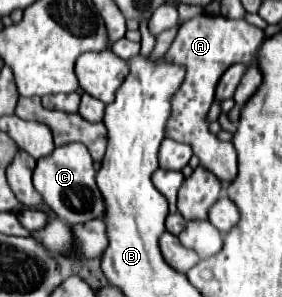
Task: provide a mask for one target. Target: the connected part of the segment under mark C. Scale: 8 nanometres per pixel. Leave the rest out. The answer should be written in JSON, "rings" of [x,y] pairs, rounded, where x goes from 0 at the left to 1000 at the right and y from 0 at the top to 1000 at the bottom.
{"rings":[[[238,481],[195,495],[195,508],[131,535],[131,562],[117,576],[117,623],[145,650],[152,677],[202,717],[202,731],[245,758],[301,751],[365,731],[372,717],[358,650],[337,623],[330,535],[294,481]]]}

